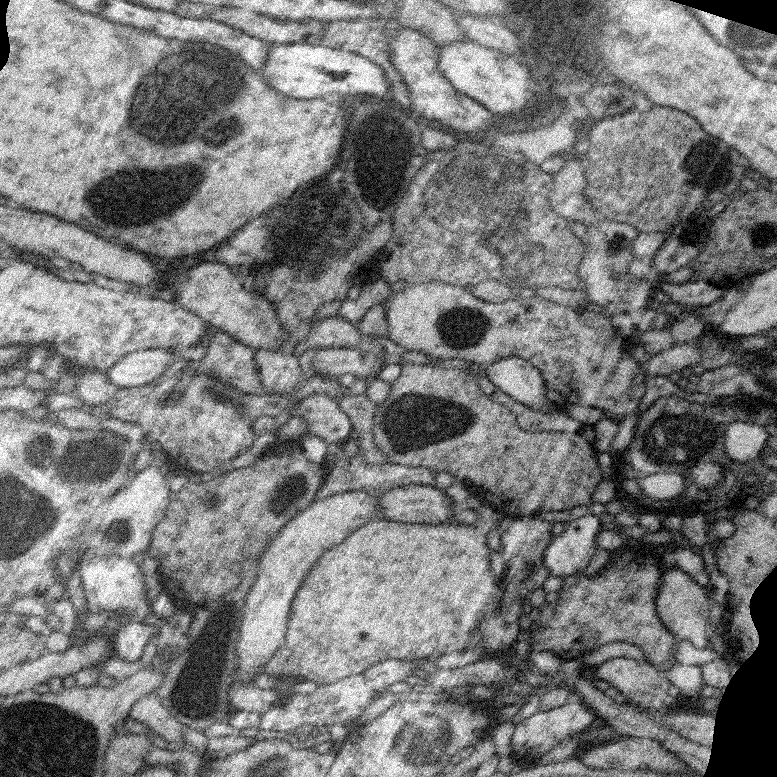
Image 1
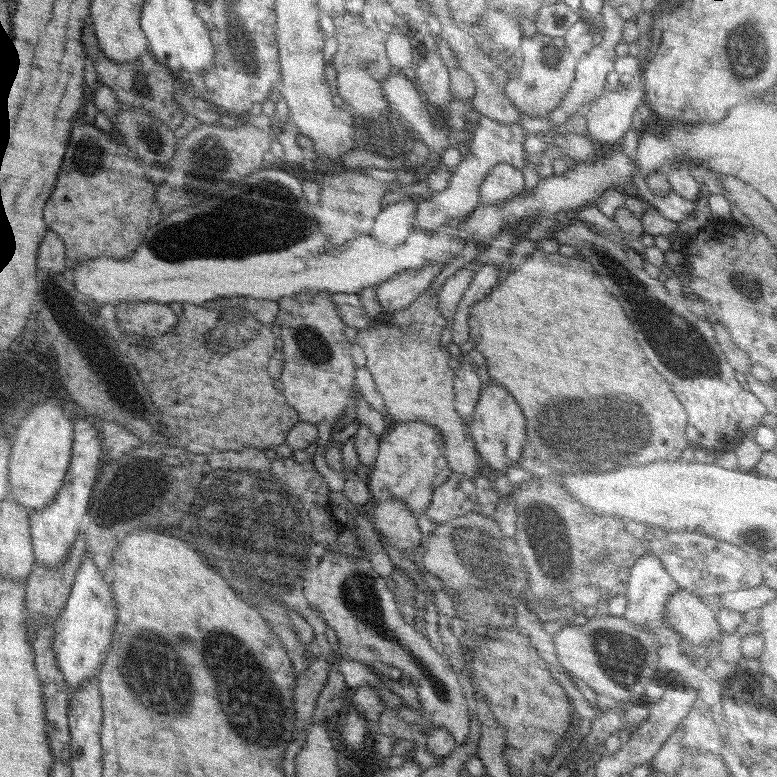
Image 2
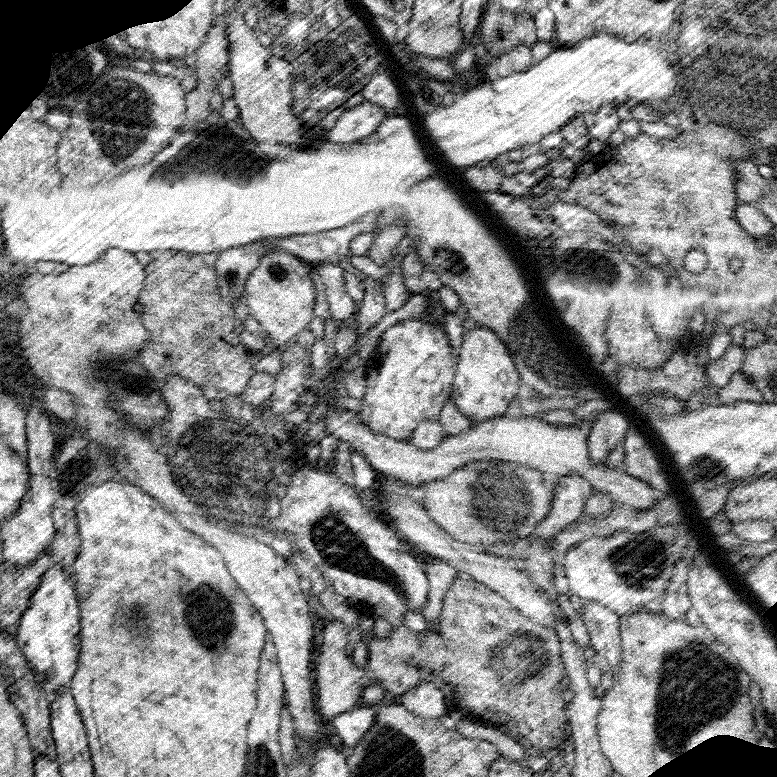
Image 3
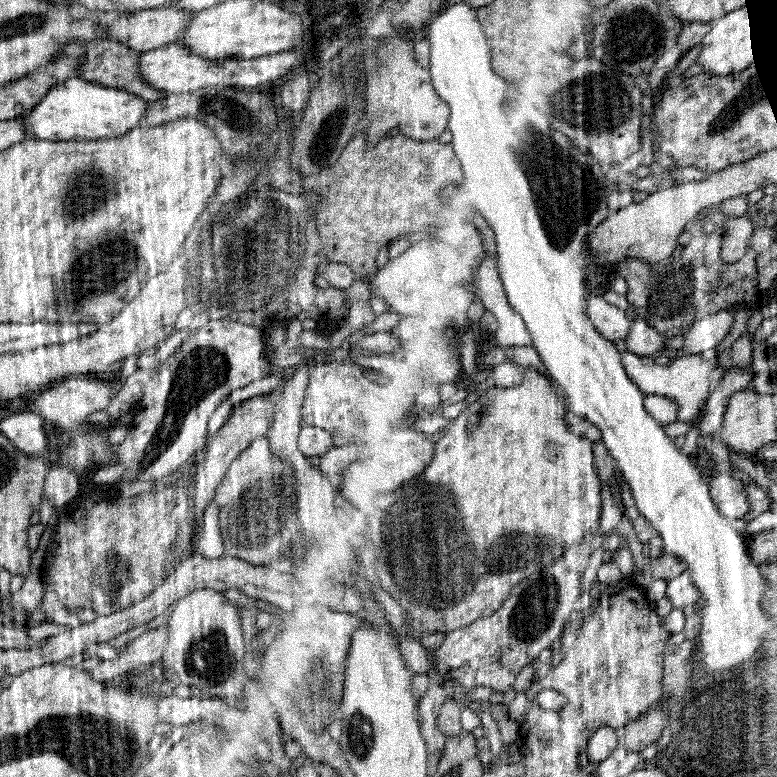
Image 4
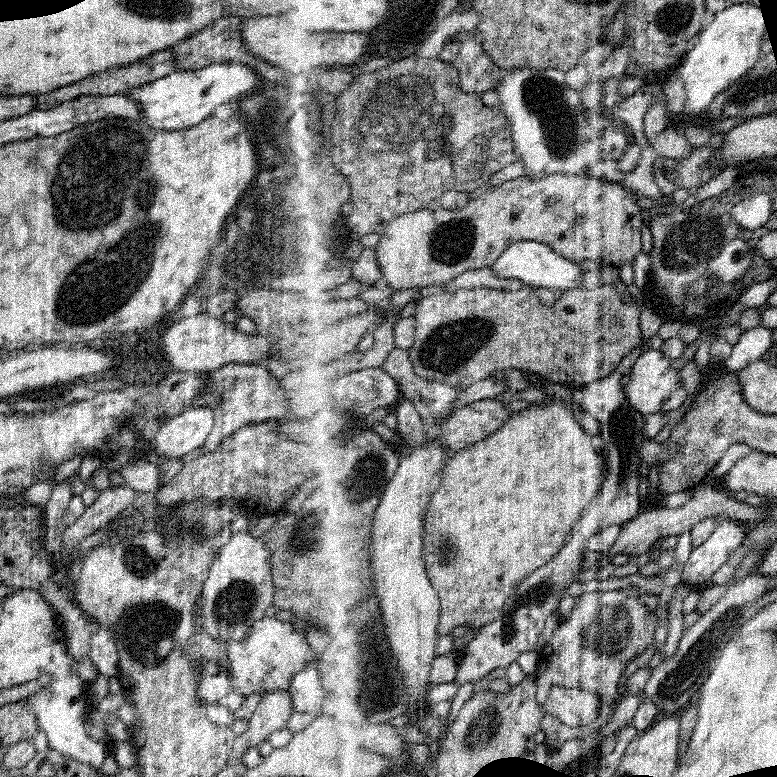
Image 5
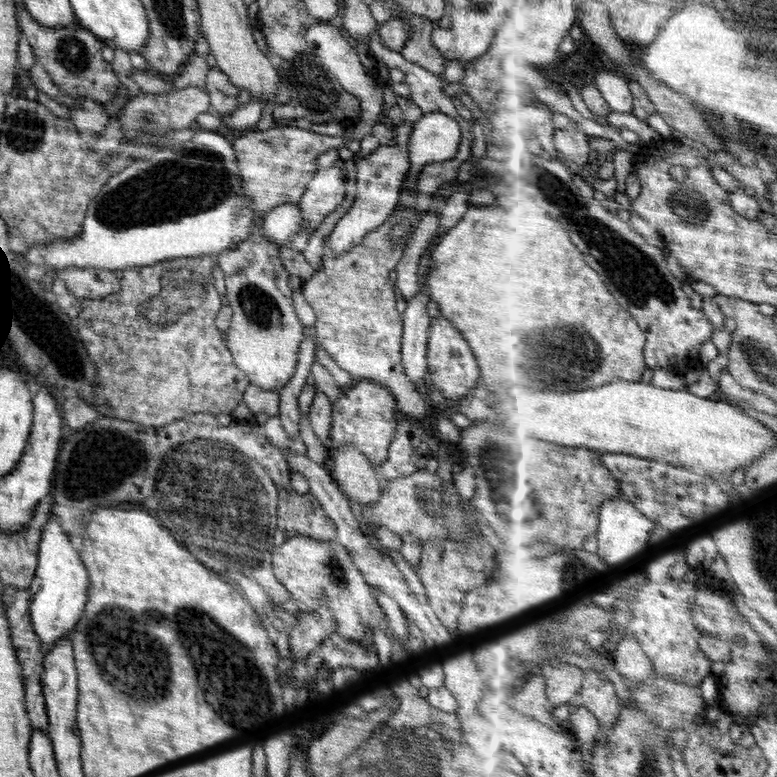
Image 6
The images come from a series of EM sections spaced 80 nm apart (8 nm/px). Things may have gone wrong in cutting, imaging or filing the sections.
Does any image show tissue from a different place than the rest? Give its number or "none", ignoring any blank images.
none

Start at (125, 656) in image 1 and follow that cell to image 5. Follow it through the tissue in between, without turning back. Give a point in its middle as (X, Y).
(305, 693)

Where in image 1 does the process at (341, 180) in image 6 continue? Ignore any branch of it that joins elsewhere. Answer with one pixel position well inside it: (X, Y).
(520, 380)

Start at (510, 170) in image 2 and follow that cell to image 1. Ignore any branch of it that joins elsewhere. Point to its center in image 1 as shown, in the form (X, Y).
(569, 553)

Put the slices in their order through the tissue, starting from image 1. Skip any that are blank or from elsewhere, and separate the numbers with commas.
1, 5, 6, 2, 4, 3

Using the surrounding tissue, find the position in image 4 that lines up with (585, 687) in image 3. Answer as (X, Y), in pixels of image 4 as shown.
(89, 640)

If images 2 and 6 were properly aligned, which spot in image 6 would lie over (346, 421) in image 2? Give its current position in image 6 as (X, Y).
(297, 379)

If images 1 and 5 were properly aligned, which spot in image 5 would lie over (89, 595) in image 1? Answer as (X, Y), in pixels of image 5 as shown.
(242, 666)

